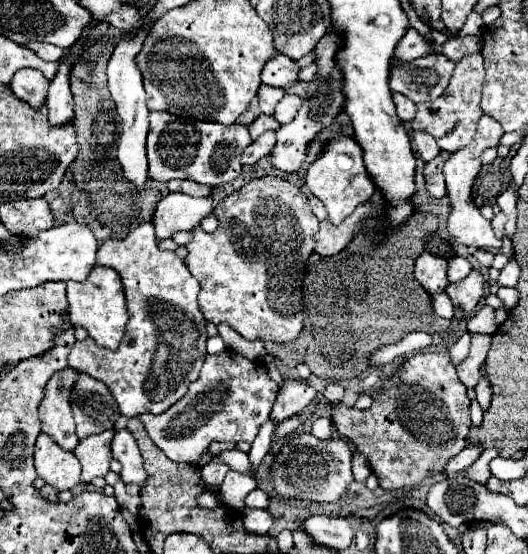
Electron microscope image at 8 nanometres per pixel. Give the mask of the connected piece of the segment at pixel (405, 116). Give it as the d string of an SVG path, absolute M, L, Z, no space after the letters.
M393 93L393 101L395 101L395 105L397 105L397 115L399 115L403 121L411 121L411 119L415 117L417 105L415 105L411 99L407 99L407 97L399 95L399 93Z

